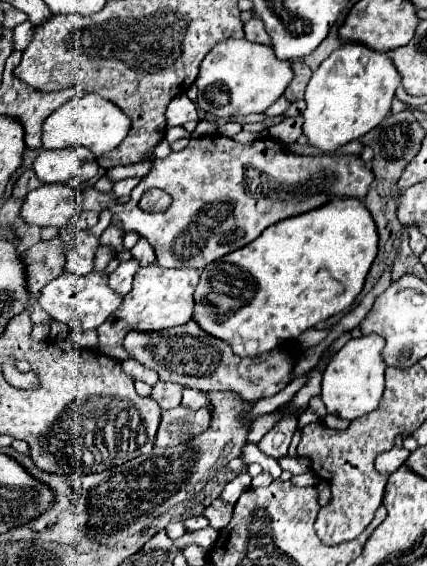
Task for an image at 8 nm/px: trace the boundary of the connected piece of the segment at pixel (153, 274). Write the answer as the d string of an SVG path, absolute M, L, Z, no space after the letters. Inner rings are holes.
M159 263L141 267L133 279L133 289L125 295L123 305L101 325L97 327L99 333L99 351L107 357L113 357L117 361L129 359L129 355L123 351L123 335L131 329L139 331L161 331L175 325L187 323L193 315L195 299L193 291L199 283L199 269L165 269L159 267Z

